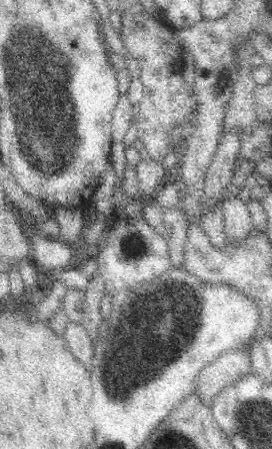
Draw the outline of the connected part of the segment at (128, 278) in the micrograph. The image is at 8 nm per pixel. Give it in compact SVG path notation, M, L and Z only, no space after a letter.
M123 220L106 233L104 239L105 244L94 250L95 259L105 279L105 288L112 295L118 290L151 282L171 268L166 242L145 220Z

